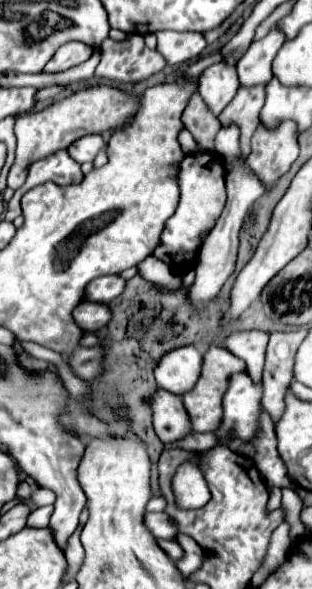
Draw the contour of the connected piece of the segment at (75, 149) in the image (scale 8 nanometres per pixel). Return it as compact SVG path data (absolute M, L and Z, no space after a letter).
M86 135L86 137L82 137L82 139L78 139L76 143L72 143L70 147L68 147L68 153L70 153L70 157L76 161L76 163L86 163L86 161L94 161L94 157L96 157L96 153L100 151L100 149L104 149L104 139L100 137L100 135Z

